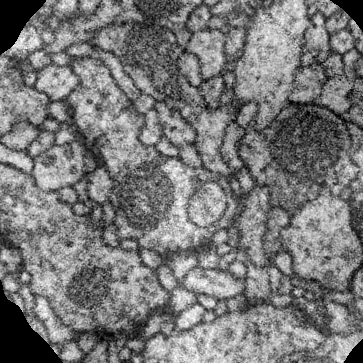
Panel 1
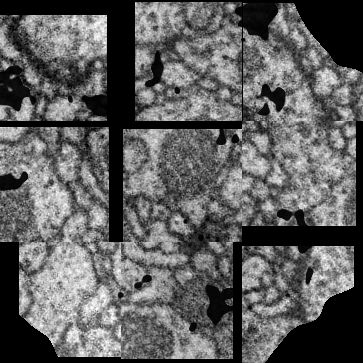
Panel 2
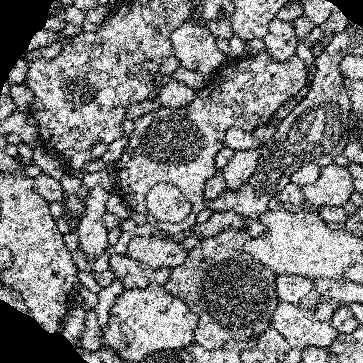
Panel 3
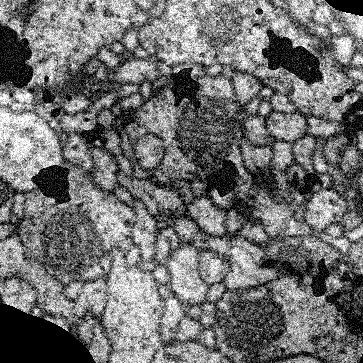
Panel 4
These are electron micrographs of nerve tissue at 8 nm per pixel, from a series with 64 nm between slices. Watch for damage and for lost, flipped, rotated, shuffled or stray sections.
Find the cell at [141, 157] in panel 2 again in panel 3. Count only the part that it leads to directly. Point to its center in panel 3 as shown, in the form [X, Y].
[166, 204]

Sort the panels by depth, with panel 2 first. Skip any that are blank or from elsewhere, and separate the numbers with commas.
2, 4, 1, 3

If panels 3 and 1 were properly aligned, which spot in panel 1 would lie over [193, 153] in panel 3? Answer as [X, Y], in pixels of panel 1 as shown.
[160, 177]

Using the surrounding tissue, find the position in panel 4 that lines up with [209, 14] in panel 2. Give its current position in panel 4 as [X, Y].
[156, 0]

